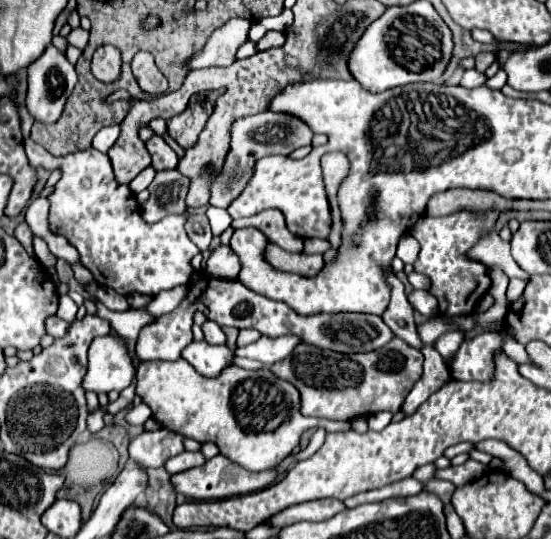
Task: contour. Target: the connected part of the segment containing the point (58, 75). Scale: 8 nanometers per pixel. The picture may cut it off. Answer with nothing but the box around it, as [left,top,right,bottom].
[27,44,77,124]

